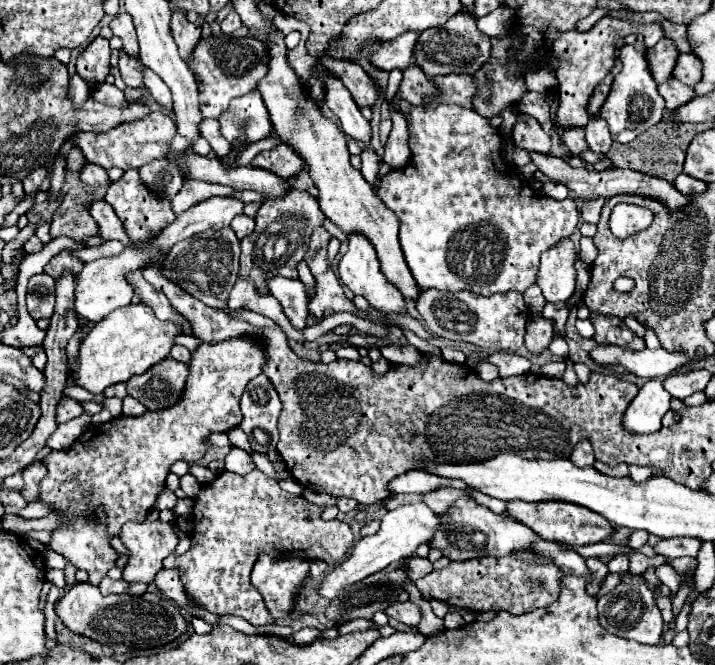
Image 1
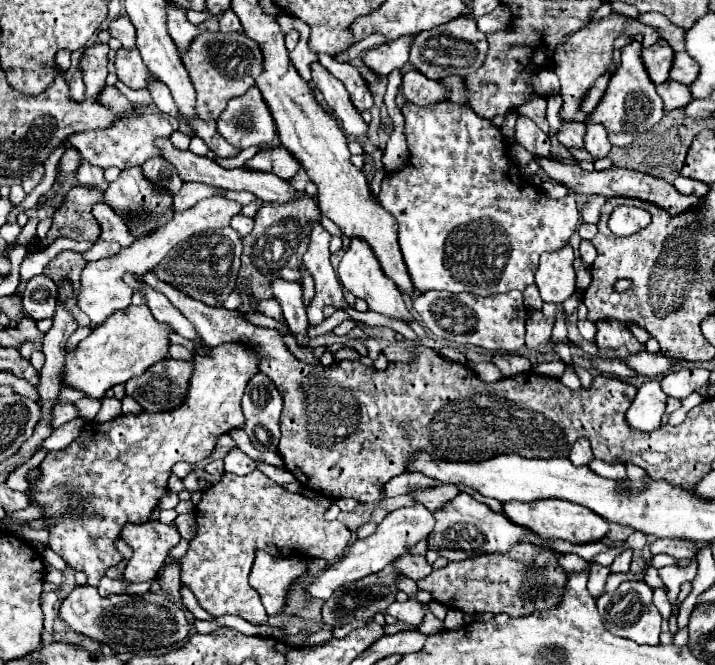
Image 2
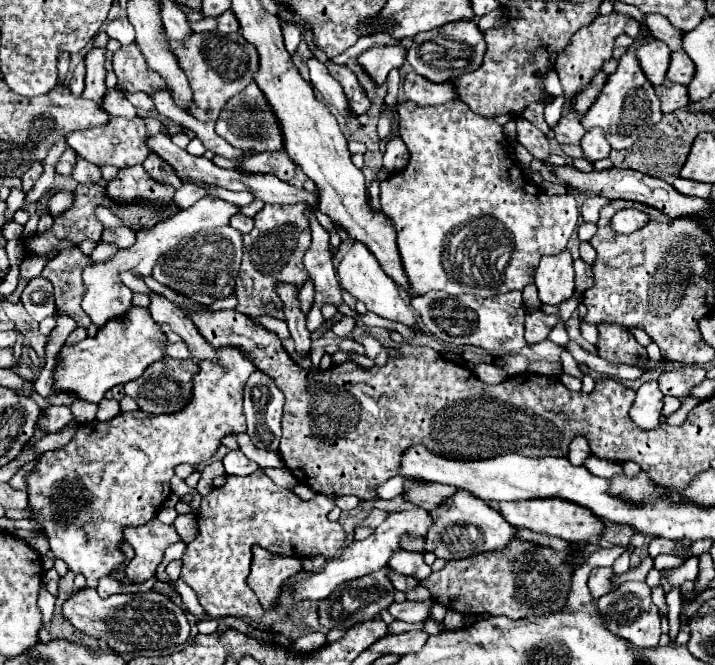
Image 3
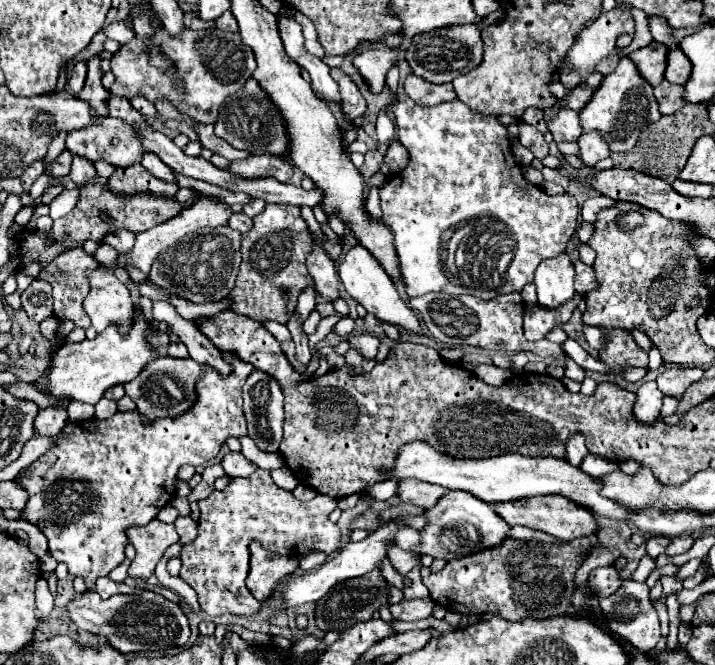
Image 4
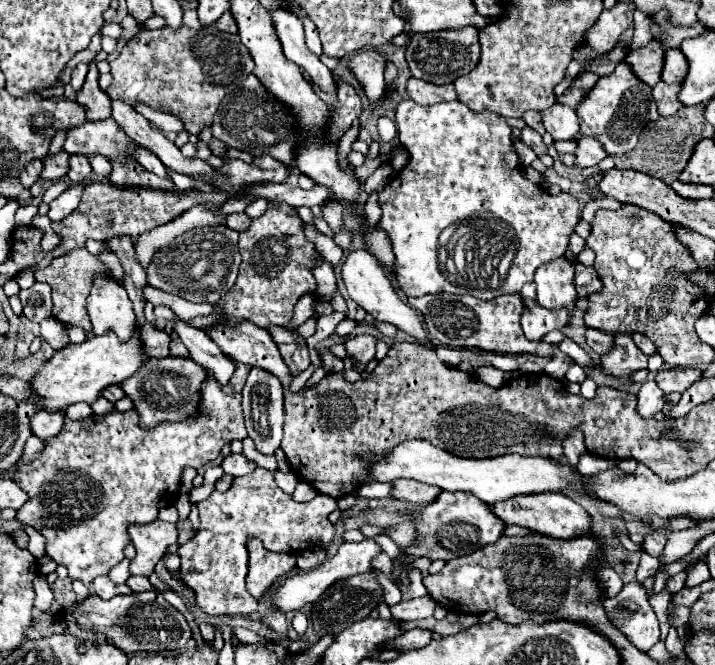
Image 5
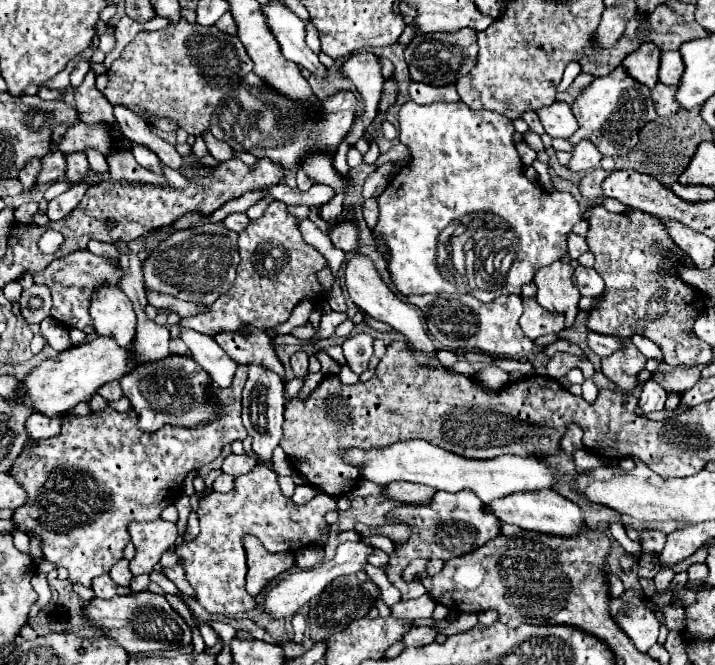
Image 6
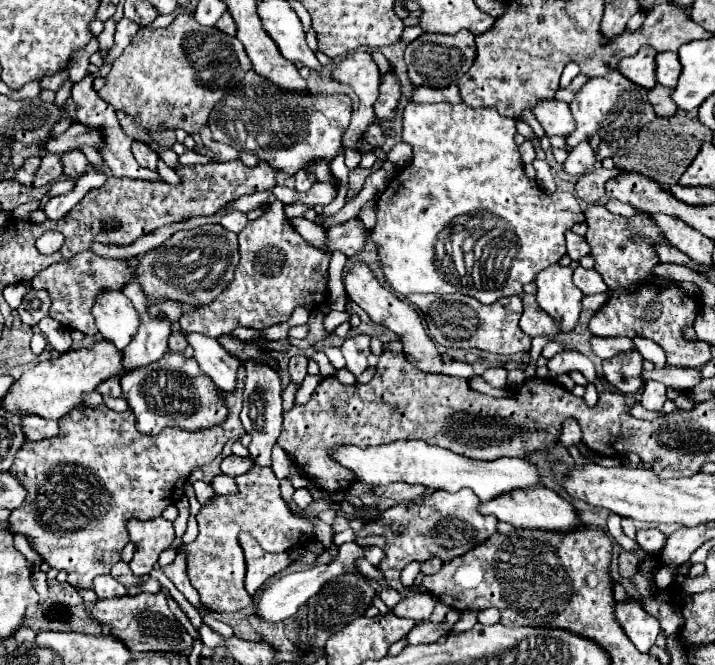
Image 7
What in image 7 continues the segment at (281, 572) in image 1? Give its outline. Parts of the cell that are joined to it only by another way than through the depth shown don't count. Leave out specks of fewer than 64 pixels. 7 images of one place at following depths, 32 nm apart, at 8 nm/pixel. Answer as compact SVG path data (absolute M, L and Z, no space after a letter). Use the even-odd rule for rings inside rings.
M240 534L240 548L246 560L246 578L244 586L250 594L254 594L270 576L284 570L290 564L286 552L268 554L260 548L260 544L250 534Z

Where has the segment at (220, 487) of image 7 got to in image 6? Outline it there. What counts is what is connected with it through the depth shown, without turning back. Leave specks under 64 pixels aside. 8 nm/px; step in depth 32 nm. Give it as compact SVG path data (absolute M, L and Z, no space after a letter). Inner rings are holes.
M220 474L220 476L214 480L212 488L214 488L214 492L222 492L222 494L226 494L226 492L230 492L230 490L234 488L234 478L228 476L228 474Z

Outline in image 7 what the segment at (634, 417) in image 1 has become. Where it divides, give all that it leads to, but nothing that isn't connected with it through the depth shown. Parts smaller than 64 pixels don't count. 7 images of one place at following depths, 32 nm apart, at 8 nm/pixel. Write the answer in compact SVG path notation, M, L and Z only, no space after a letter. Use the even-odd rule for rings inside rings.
M646 380L644 388L642 388L642 406L646 410L660 410L662 404L666 402L666 388L664 384L656 382L656 380Z

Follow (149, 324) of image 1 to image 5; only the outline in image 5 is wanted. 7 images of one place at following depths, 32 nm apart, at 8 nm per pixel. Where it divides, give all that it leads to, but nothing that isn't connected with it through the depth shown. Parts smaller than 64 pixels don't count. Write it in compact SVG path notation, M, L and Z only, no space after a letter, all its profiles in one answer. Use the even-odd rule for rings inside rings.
M138 330L126 344L122 344L114 332L108 332L104 336L94 336L82 344L70 344L70 346L62 348L60 352L56 352L54 358L44 362L44 366L32 376L30 388L40 398L40 402L36 402L36 406L46 412L66 410L68 406L72 406L76 402L92 404L106 386L120 384L128 376L136 374L136 370L146 360L148 360L148 356L144 354L144 350L140 346Z

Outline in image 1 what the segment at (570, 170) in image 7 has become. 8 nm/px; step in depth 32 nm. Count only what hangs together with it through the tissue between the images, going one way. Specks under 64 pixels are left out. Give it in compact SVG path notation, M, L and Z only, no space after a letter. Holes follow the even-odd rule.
M592 118L586 124L586 144L596 154L606 154L608 152L608 148L612 146L612 138L610 138L610 130L608 130L604 120L594 120Z

